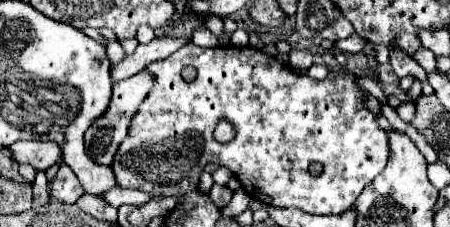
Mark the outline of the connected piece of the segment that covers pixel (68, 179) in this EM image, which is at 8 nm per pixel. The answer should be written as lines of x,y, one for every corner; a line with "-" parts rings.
61,164
53,184
51,184
51,196
65,202
65,204
75,204
81,196
85,194
83,186
79,184
79,178
67,164

